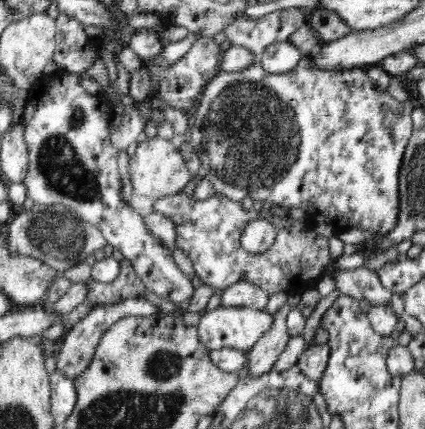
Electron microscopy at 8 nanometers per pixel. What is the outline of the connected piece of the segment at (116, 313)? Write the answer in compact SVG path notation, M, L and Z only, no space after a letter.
M124 298L113 304L97 305L89 311L89 314L76 322L73 328L68 330L68 333L63 334L60 339L59 354L56 357L57 370L65 374L69 379L75 380L76 376L81 374L81 371L85 370L85 367L92 361L98 342L110 326L125 318L125 316L143 317L153 313L157 314L157 312L159 312L159 308L143 298Z

